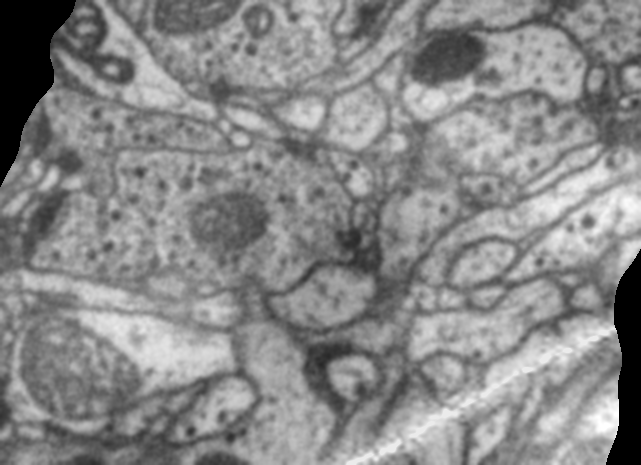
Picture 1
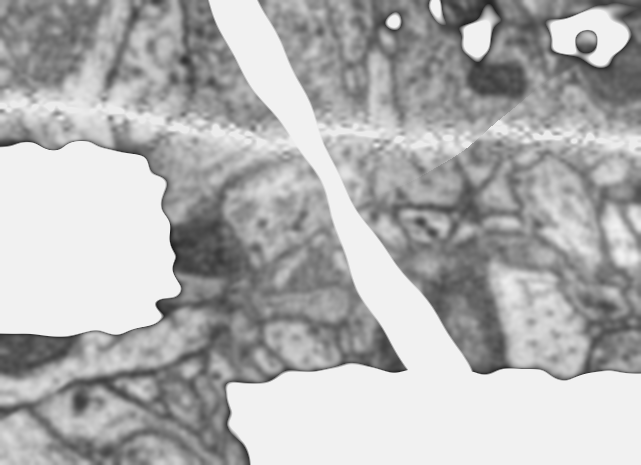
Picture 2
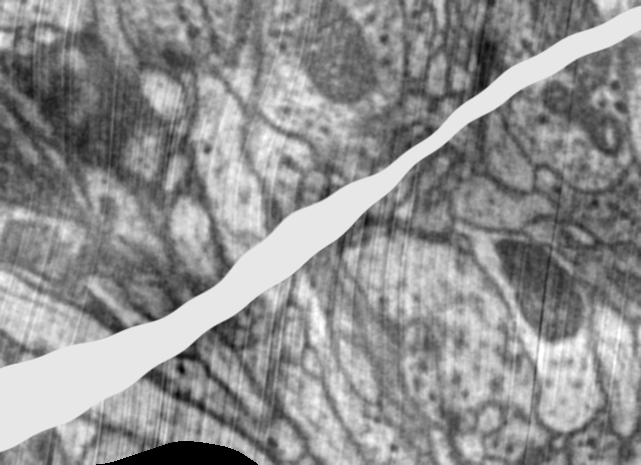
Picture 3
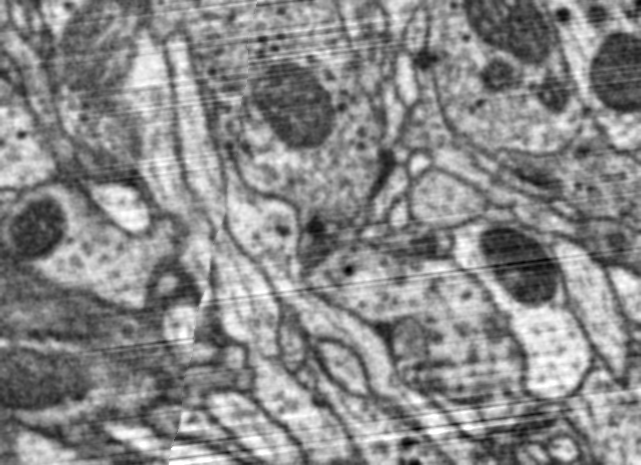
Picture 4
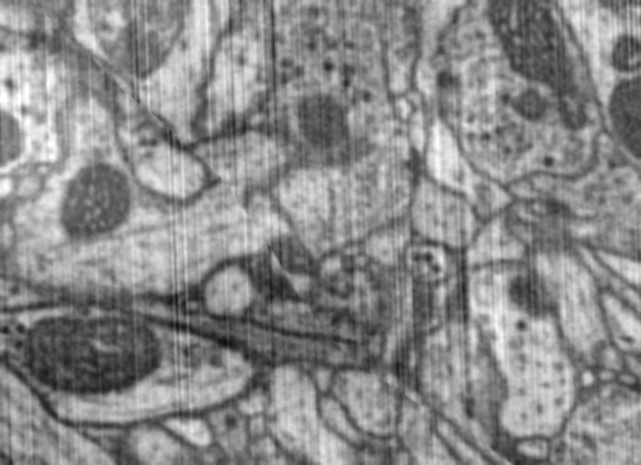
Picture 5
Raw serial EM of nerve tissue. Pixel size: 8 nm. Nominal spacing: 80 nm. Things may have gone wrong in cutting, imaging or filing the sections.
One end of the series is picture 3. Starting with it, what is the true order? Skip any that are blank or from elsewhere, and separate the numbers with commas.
3, 4, 1, 5, 2

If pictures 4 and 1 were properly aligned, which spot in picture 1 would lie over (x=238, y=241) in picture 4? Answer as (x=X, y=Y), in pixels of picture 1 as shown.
(x=336, y=320)

